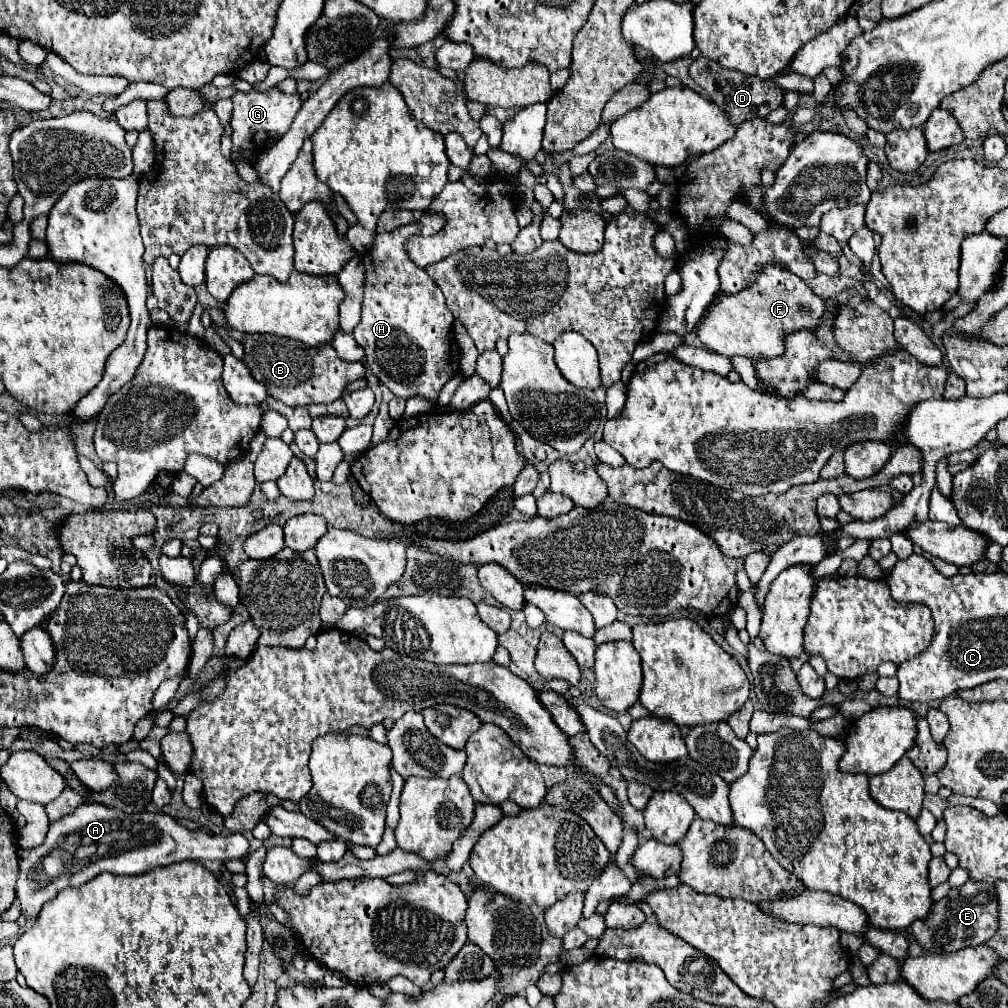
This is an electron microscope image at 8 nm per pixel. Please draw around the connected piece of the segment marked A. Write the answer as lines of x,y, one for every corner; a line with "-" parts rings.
83,803
73,813
63,815
59,821
49,823
49,833
43,845
19,851
19,879
17,879
17,897
21,899
21,909
25,917
37,917
43,903
55,899
59,891
67,887
81,887
83,883
91,881
99,873
107,871
113,875
143,875
155,867
171,865
179,861
227,861
227,859
241,859
247,857
249,843
241,833
227,833
227,835
209,835
205,831
189,831
177,825
165,813
123,813
115,807
105,807
101,803

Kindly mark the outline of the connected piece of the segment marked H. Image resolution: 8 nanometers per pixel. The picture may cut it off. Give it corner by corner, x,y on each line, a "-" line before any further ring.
423,215
419,221
399,227
399,231
381,233
377,235
373,249
363,255
365,263
365,299
363,299
363,315
361,323
353,331
355,341
365,349
365,363
373,371
373,375
387,385
393,395
409,399
415,395
425,397
429,403
437,403
441,387
449,381
449,377
457,371
453,361
453,315
445,307
445,299
441,289
435,285
435,281
427,275
423,267
417,267
417,263
411,261
407,253
407,241
415,235
433,235
443,227
443,221
439,215

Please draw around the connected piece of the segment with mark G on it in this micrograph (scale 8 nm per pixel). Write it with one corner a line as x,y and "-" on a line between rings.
271,87
263,93
261,91
235,93
231,99
233,99
233,119
231,119
231,127
233,127
233,161
235,161
239,149
245,151
247,159
255,161
257,155
265,147
265,139
267,137
281,137
291,127
297,111
303,105
297,93
287,95
287,93
279,91
277,87

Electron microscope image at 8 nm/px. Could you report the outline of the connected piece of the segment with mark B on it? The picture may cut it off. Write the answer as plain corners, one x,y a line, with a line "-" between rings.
251,333
243,339
243,363
249,367
255,381
261,381
267,387
267,393
283,401
289,407
305,407
311,403
333,403
341,397
343,387
349,381
363,379
363,363
347,363
339,359
331,343
321,347
307,347
295,339
277,337
277,335
259,335

